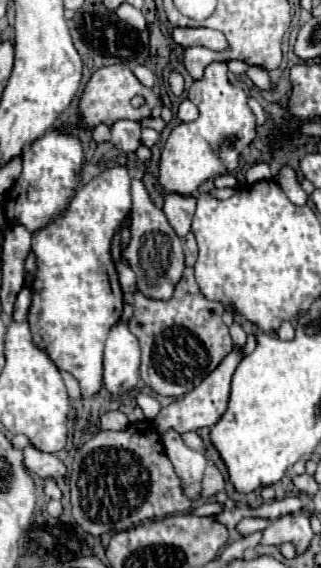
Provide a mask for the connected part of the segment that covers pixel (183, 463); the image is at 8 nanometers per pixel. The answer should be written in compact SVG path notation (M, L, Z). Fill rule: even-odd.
M168 429L162 435L162 445L166 449L168 459L176 467L176 473L180 475L180 479L184 483L186 495L196 499L198 493L200 493L200 483L202 483L202 475L204 475L204 467L206 467L206 457L202 453L190 449L190 447L186 447L180 433L176 433L174 429Z

